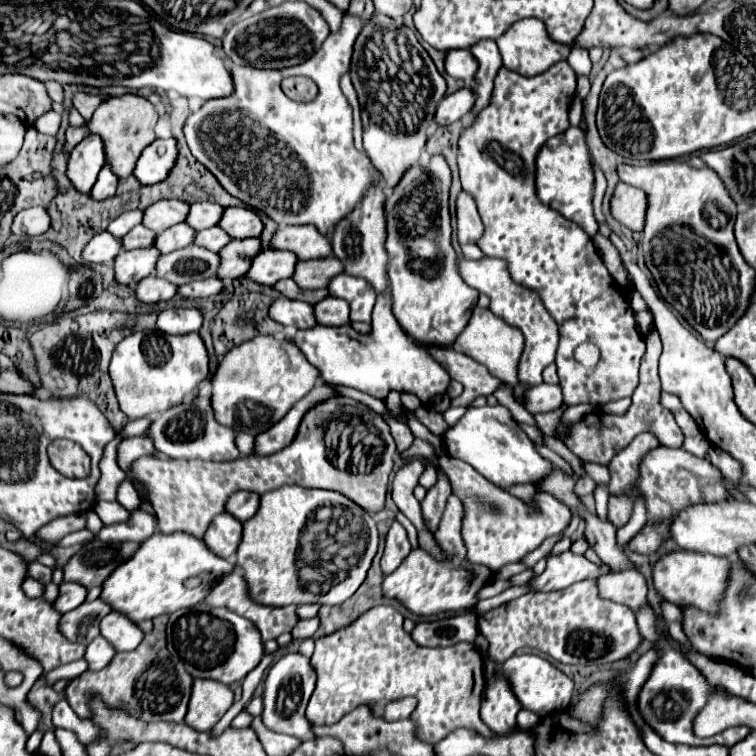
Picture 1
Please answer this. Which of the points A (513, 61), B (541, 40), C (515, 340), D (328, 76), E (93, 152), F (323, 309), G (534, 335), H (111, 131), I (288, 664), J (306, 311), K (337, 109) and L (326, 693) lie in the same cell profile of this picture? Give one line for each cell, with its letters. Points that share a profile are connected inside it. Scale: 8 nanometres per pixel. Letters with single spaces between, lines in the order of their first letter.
A B
C
D K
E
F
G
H
I
J
L

